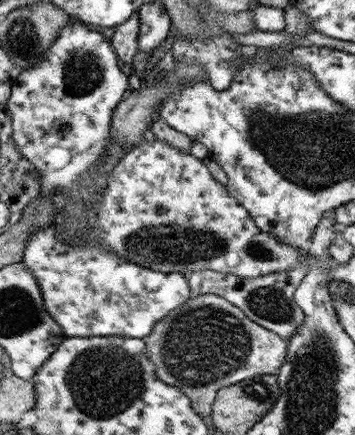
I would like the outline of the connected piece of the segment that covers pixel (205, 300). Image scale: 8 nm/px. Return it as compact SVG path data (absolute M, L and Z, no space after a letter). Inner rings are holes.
M205 294L190 297L183 306L176 307L167 317L156 323L151 335L143 339L148 355L156 365L156 375L165 383L173 384L188 396L196 414L209 417L213 413L219 391L224 387L255 378L257 375L273 375L287 362L288 343L276 332L269 331L251 320L236 304L229 303L223 295Z

